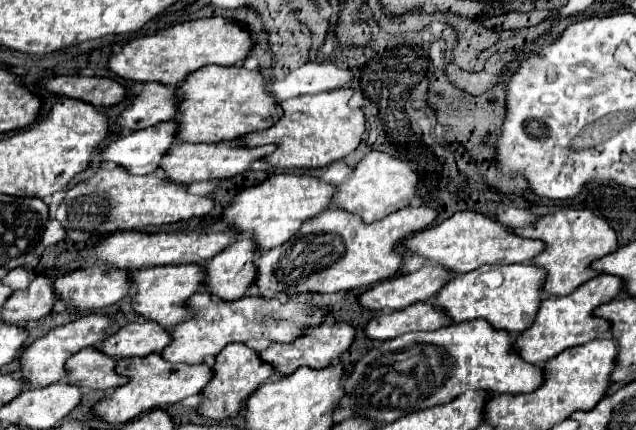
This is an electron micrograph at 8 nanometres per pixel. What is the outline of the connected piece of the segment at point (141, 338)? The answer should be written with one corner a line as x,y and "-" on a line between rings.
138,319
118,329
102,345
98,345
98,349
120,359
120,357
142,357
148,353
160,353
170,343
172,335
168,329
164,329
156,321

